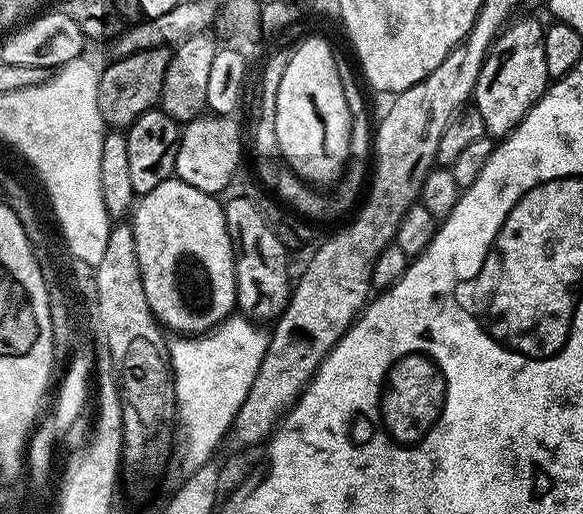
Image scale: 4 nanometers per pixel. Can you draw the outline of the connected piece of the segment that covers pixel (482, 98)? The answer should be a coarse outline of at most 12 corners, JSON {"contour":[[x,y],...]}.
{"contour":[[511,20],[472,98],[487,134],[507,137],[546,94],[544,25]]}

